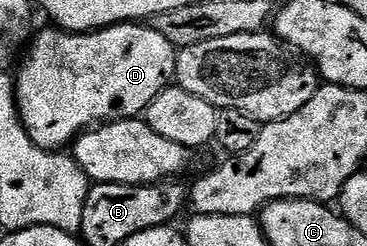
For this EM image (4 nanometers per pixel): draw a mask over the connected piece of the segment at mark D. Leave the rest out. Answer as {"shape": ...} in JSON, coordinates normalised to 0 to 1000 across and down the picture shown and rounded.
{"shape":[[[324,93],[243,134],[196,134],[166,110],[134,114],[104,154],[90,154],[82,220],[60,285],[44,297],[60,492],[82,557],[114,606],[169,614],[240,524],[302,492],[384,480],[414,402],[425,402],[425,386],[436,386],[474,313],[480,191],[406,98]]]}

